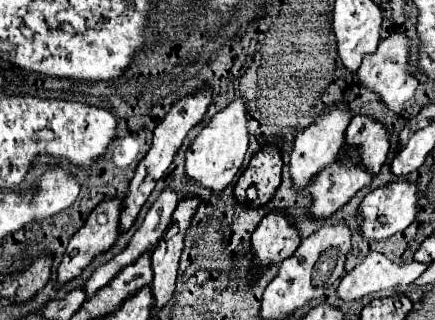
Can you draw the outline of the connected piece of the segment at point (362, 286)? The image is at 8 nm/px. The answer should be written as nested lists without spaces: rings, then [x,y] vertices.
[[[371,252],[361,264],[355,266],[353,272],[341,280],[337,286],[337,298],[353,302],[385,288],[407,286],[419,276],[419,268],[397,268],[397,264],[387,260],[383,254]]]

